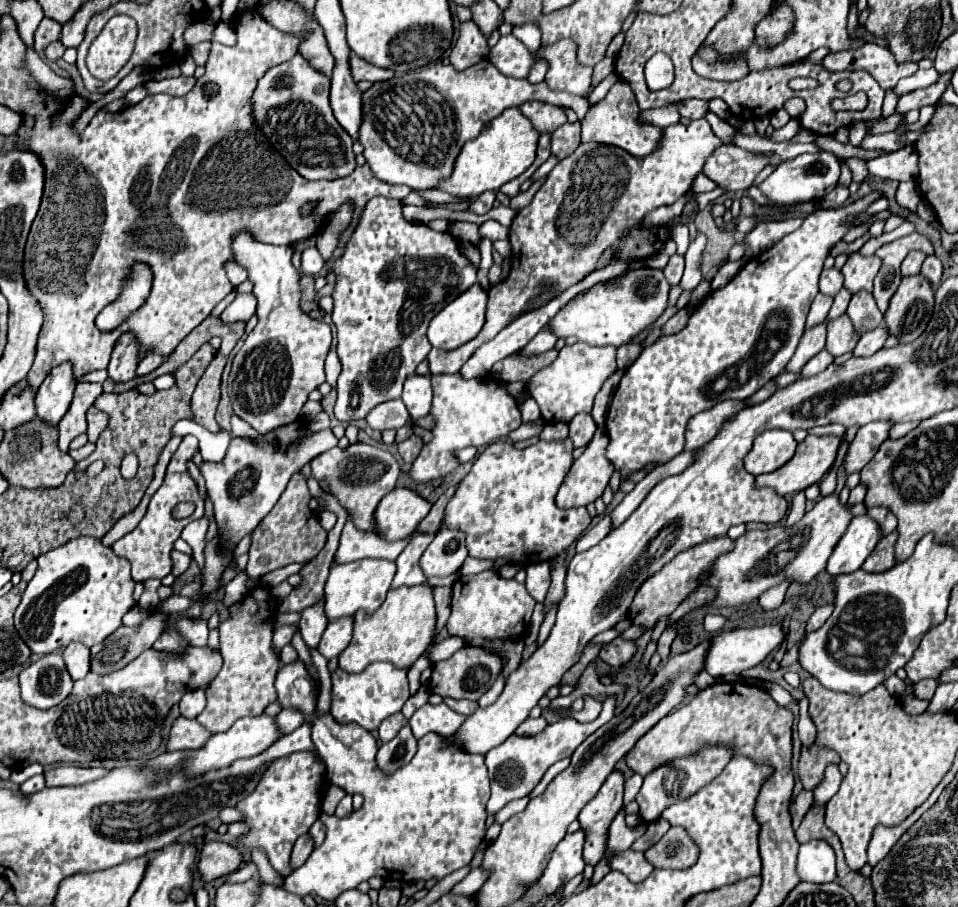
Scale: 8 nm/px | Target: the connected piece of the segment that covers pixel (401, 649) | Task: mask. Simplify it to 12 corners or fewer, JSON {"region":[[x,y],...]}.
{"region":[[432,587],[388,591],[374,615],[354,615],[338,667],[374,661],[406,669],[430,643]]}

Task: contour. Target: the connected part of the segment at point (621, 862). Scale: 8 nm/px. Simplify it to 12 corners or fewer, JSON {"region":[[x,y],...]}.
{"region":[[618,853],[610,867],[632,883],[644,881],[654,867],[644,853]]}

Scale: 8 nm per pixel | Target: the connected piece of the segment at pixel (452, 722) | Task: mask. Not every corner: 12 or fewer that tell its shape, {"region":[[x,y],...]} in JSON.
{"region":[[422,705],[410,719],[416,739],[430,731],[452,735],[466,715]]}

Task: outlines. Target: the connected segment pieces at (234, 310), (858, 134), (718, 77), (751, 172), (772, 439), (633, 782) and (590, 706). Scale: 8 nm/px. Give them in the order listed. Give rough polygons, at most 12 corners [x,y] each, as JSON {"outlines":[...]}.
{"outlines":[[[238,295],[220,315],[230,325],[256,313],[256,297]],[[864,122],[849,127],[850,144],[860,148],[867,134]],[[694,55],[698,75],[714,81],[736,81],[750,73],[742,59],[706,63]],[[718,147],[704,163],[726,191],[746,191],[756,167],[738,147]],[[764,431],[744,457],[752,475],[782,467],[796,451],[792,433]],[[633,774],[626,779],[624,806],[635,800],[642,777]],[[585,697],[581,711],[563,712],[581,723],[596,719],[602,704],[593,697]]]}

